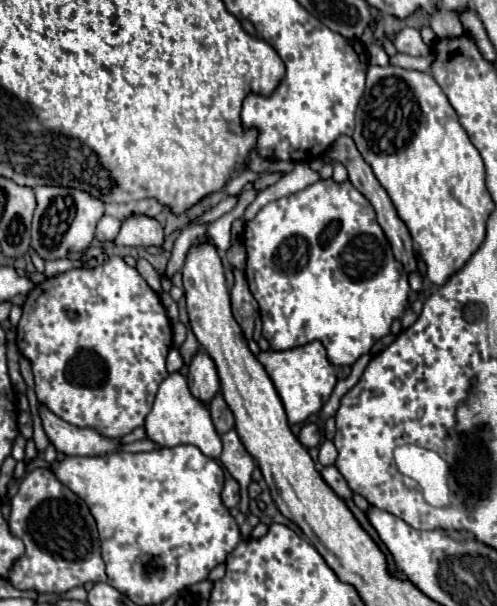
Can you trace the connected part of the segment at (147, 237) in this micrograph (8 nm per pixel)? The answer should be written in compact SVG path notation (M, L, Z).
M128 216L122 222L122 230L114 240L118 246L134 246L134 248L148 248L148 246L162 246L164 244L164 230L162 226L146 216Z

